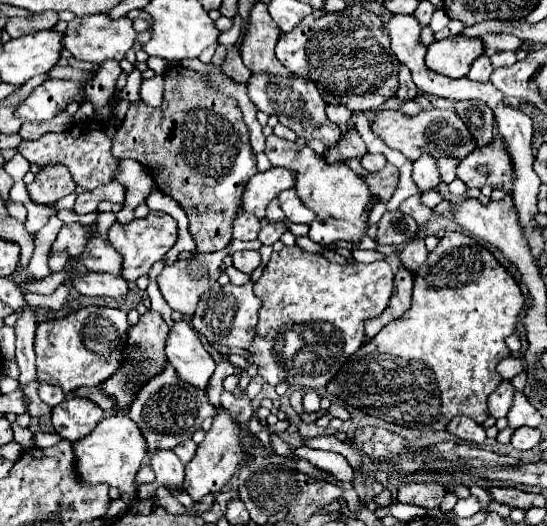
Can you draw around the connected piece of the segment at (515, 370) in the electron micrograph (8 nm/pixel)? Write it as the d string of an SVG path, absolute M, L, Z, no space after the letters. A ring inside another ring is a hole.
M509 356L509 358L505 358L505 360L501 360L501 362L497 364L497 372L503 376L503 380L511 380L511 378L517 376L521 370L523 370L521 360L519 360L519 358L513 358L513 356Z

